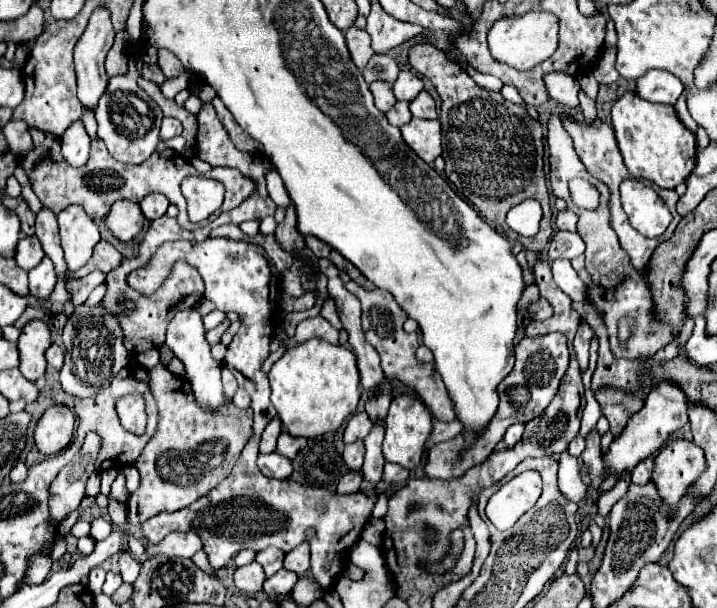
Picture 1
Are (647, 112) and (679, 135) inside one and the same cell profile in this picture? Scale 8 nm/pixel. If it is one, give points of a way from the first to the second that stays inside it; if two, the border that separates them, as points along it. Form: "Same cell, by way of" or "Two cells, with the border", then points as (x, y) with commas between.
Same cell, by way of (661, 129)

